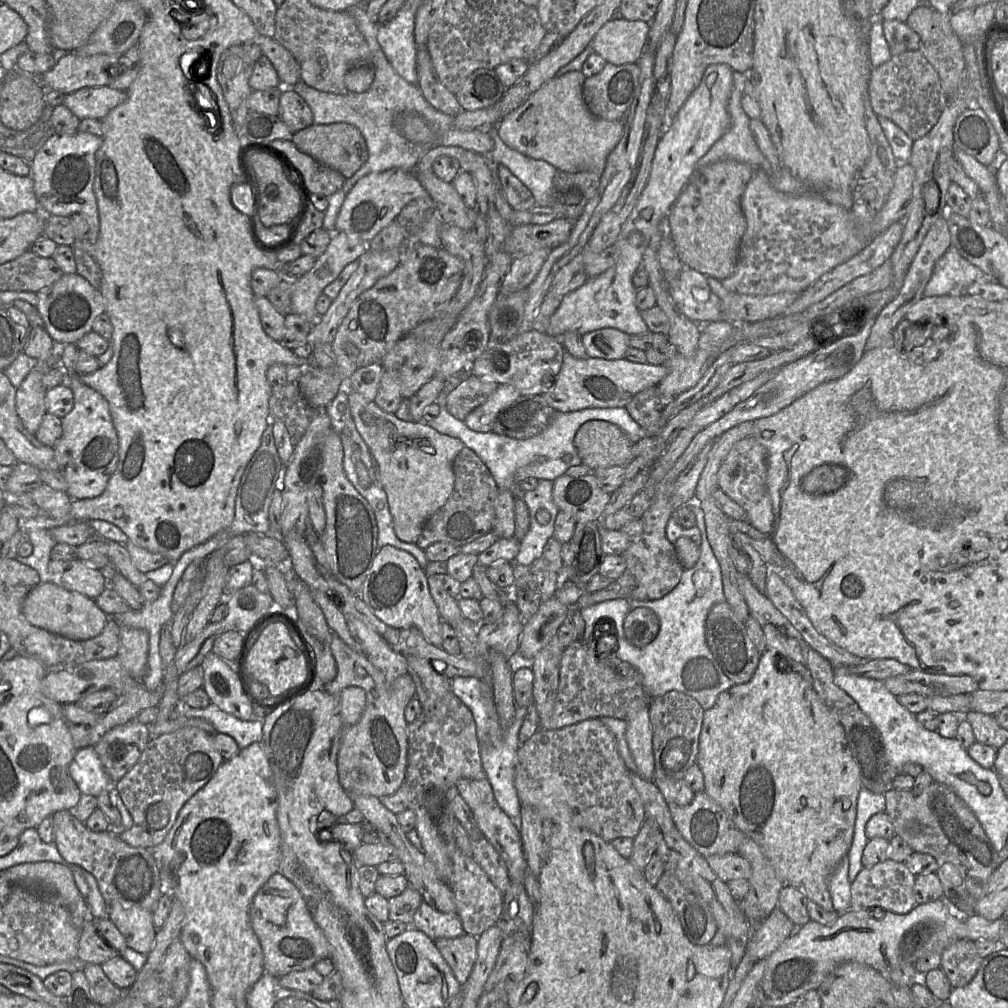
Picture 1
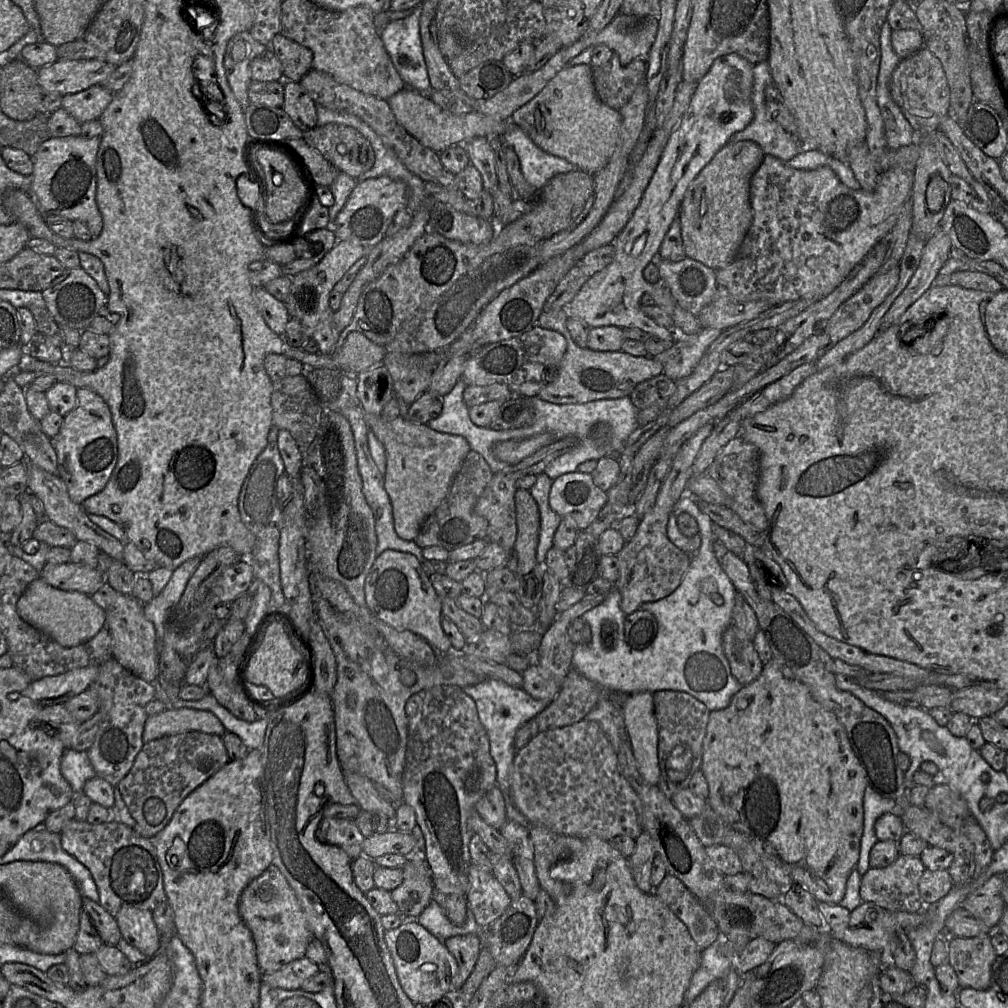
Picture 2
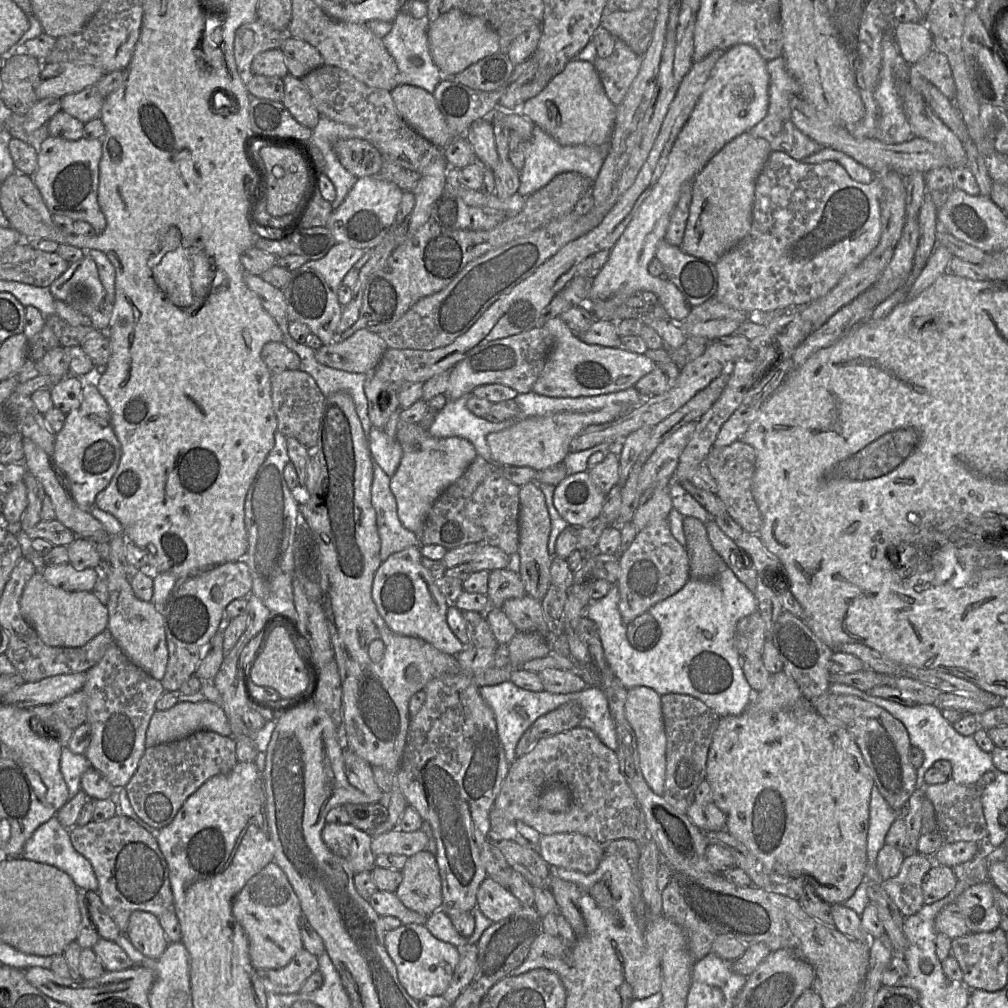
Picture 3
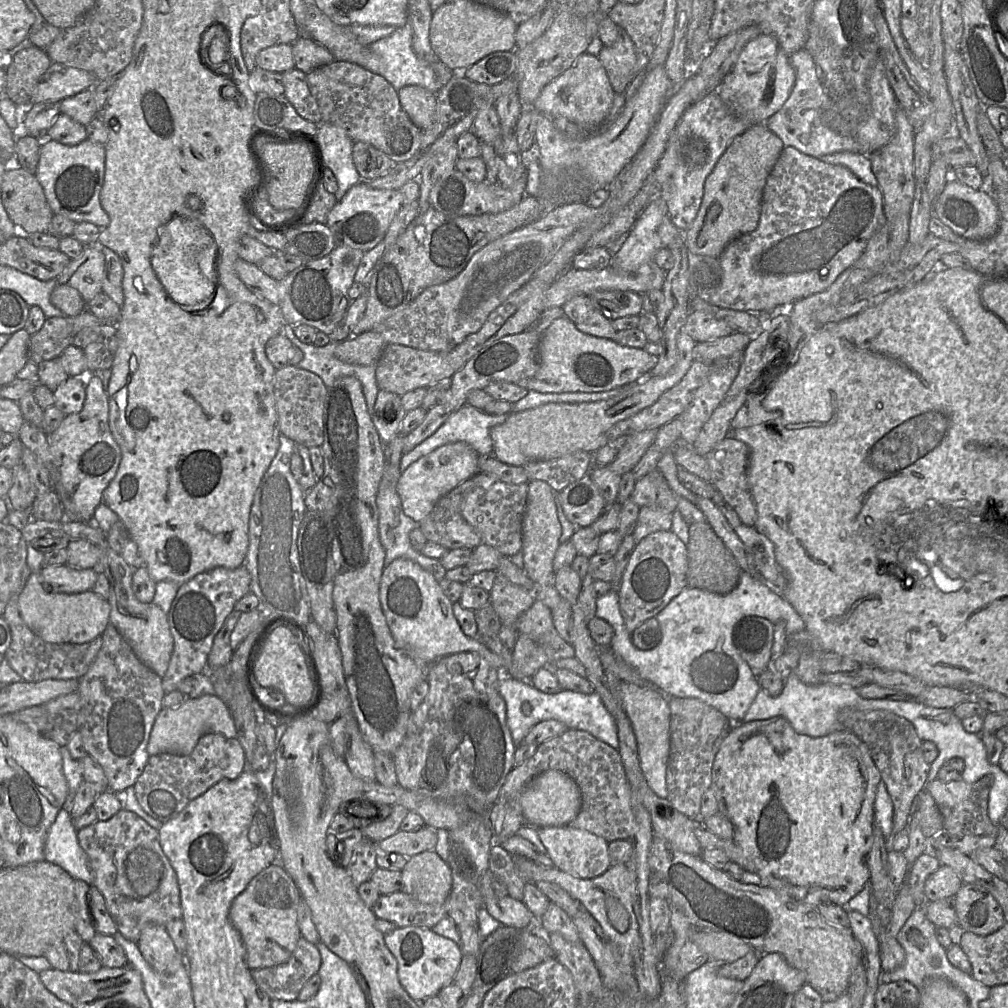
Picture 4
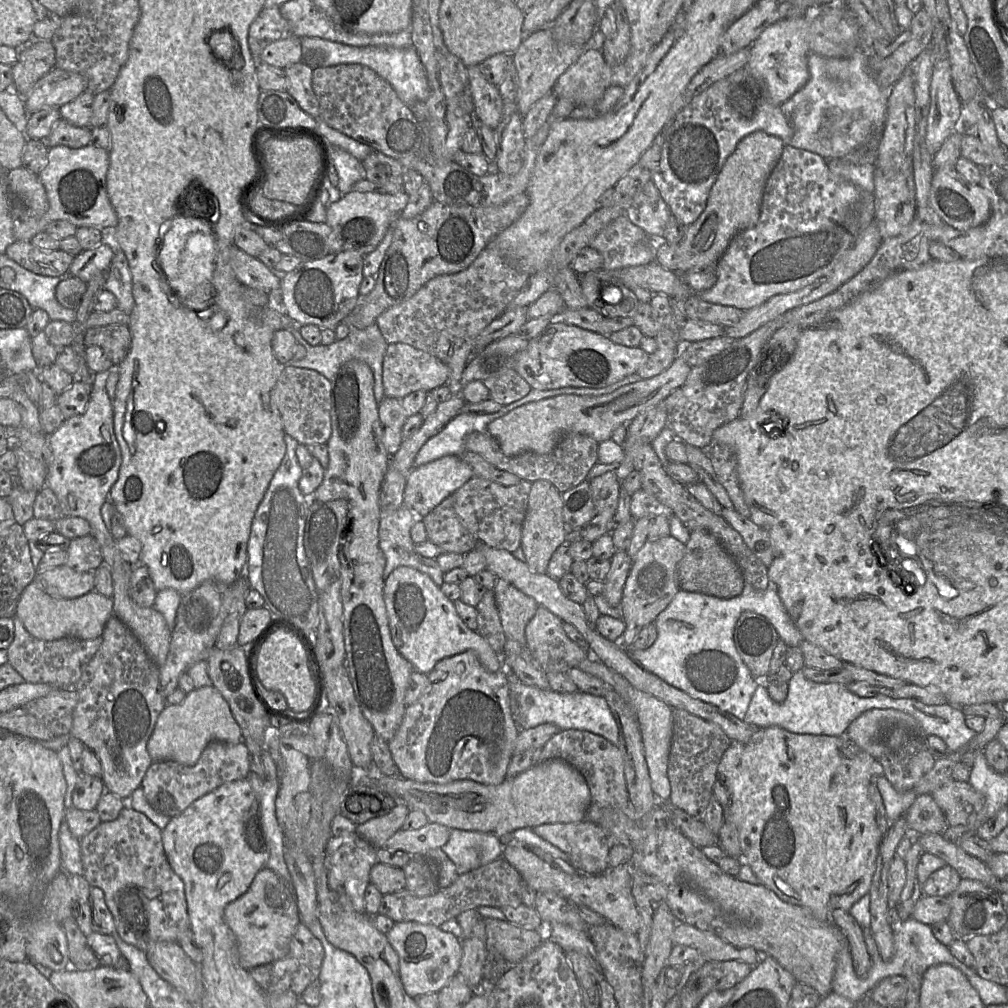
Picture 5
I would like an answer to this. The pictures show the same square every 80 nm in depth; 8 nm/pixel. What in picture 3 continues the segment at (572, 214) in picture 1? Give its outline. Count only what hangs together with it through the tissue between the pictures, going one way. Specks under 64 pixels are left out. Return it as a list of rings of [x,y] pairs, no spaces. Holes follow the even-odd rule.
[[[534,127],[529,137],[525,139],[524,167],[520,172],[520,185],[518,189],[518,193],[525,197],[542,189],[557,175],[562,173],[576,172],[589,180],[596,180],[603,161],[609,152],[609,146],[561,146],[539,127]]]

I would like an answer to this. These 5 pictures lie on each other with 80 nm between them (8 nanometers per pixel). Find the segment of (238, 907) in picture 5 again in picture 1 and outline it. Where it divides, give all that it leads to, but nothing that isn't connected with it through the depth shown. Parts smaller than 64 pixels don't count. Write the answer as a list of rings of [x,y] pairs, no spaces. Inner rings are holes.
[[[280,872],[274,873],[251,902],[249,917],[263,951],[265,972],[281,977],[311,968],[320,959],[331,958],[330,945],[313,920],[296,886]]]

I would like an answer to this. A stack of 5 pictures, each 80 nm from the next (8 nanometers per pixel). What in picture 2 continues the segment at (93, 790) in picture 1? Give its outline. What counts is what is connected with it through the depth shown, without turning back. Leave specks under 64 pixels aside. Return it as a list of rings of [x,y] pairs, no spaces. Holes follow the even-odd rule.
[[[66,749],[61,759],[61,773],[75,794],[83,793],[87,781],[97,776],[87,751]]]

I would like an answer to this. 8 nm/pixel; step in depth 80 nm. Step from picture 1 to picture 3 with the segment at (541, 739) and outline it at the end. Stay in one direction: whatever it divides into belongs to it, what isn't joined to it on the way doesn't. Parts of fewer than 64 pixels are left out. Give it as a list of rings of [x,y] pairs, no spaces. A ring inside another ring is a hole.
[[[580,726],[538,740],[530,752],[511,763],[493,814],[506,822],[523,822],[540,835],[579,833],[602,845],[619,839],[647,839],[644,814],[620,772],[616,751],[603,744],[592,730]],[[556,783],[564,784],[571,793],[571,804],[563,812],[550,812],[538,805],[542,791]]]

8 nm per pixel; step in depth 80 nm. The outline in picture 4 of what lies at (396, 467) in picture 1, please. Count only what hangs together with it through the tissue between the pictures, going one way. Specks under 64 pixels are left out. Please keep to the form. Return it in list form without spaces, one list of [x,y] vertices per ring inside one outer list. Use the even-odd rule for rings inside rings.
[[[454,442],[438,447],[422,456],[405,469],[396,484],[405,515],[421,523],[432,511],[436,503],[452,489],[473,477],[478,470],[477,451],[465,442]]]

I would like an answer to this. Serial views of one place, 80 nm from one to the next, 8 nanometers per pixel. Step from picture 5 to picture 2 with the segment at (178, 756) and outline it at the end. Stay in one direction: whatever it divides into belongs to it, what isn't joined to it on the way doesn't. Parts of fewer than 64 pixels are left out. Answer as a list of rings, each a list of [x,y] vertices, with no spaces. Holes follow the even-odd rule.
[[[190,708],[167,709],[149,716],[143,733],[144,744],[165,736],[198,731],[223,737],[227,730],[210,711]]]

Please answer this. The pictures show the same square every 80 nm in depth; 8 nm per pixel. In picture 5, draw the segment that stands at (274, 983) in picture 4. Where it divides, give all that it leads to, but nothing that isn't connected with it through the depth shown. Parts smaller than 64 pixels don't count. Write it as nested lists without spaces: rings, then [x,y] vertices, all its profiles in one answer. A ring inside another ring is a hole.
[[[300,922],[291,939],[288,953],[282,959],[254,967],[248,971],[265,995],[293,992],[301,996],[304,990],[318,979],[323,957],[321,942]]]

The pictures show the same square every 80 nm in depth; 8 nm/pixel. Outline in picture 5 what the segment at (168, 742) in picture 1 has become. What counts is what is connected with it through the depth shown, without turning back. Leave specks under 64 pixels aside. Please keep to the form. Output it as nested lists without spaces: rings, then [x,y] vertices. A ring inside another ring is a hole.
[[[212,741],[194,765],[184,765],[172,760],[152,762],[140,787],[154,811],[174,818],[197,799],[225,783],[246,779],[249,773],[249,752],[244,742],[232,744]]]

